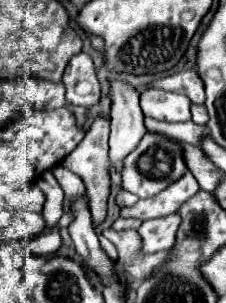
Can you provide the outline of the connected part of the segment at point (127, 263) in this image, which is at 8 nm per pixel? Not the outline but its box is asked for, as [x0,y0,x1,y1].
[102,227,170,281]

